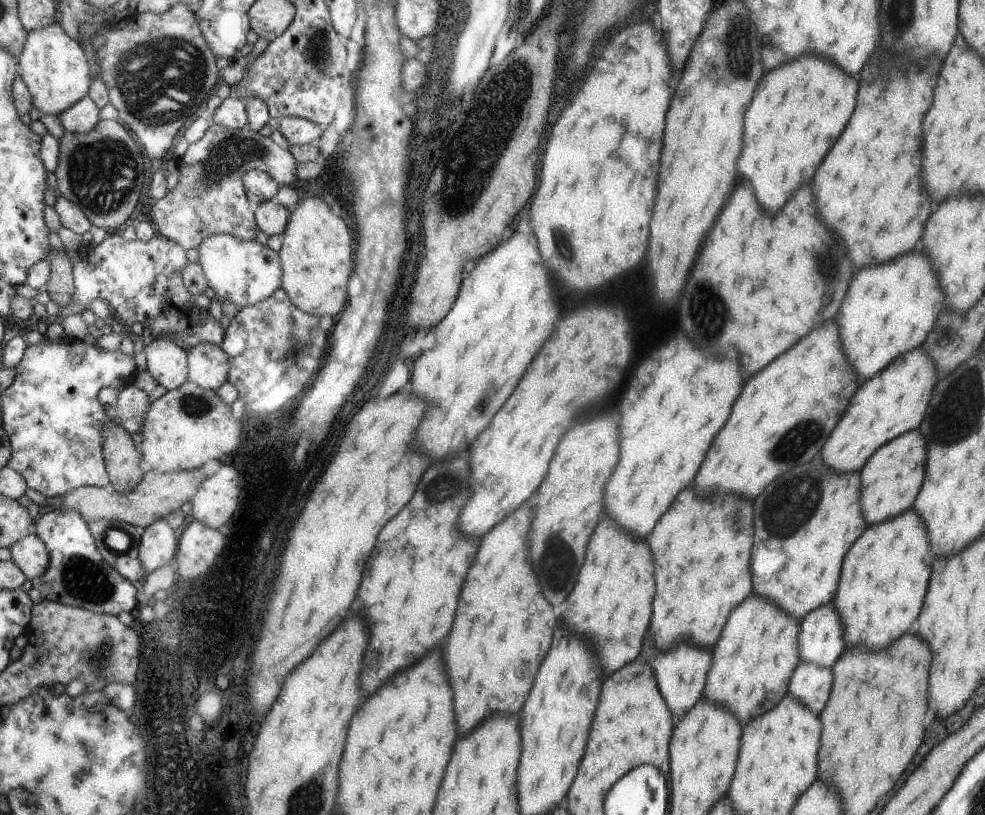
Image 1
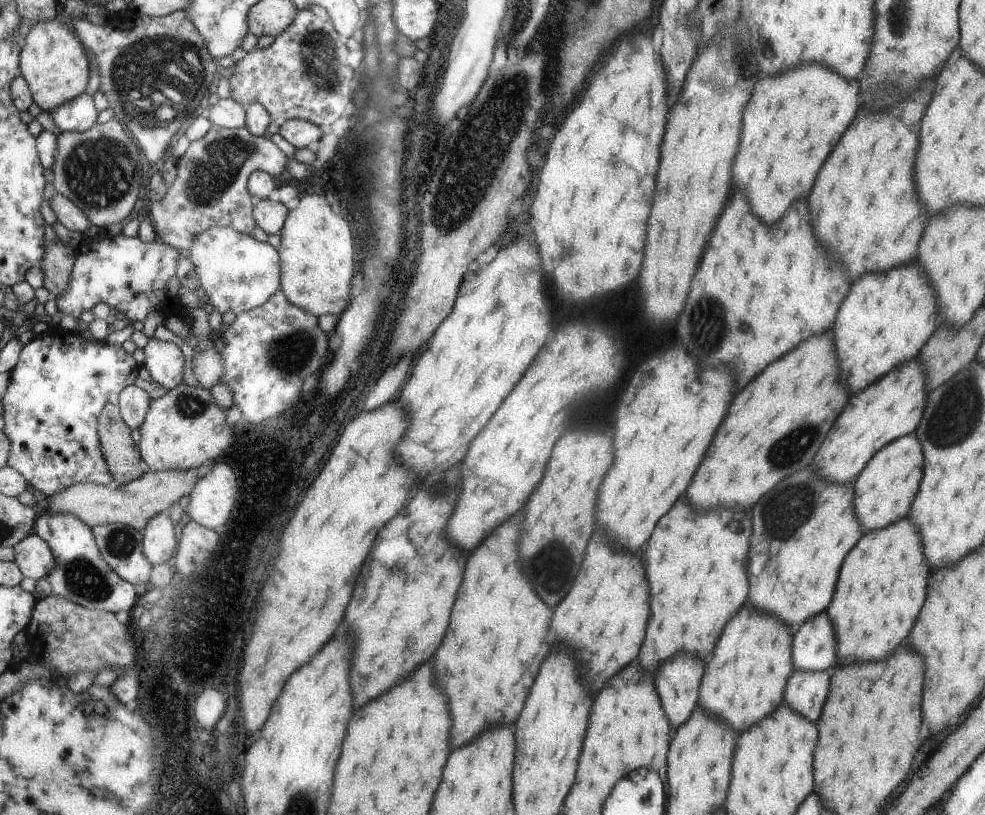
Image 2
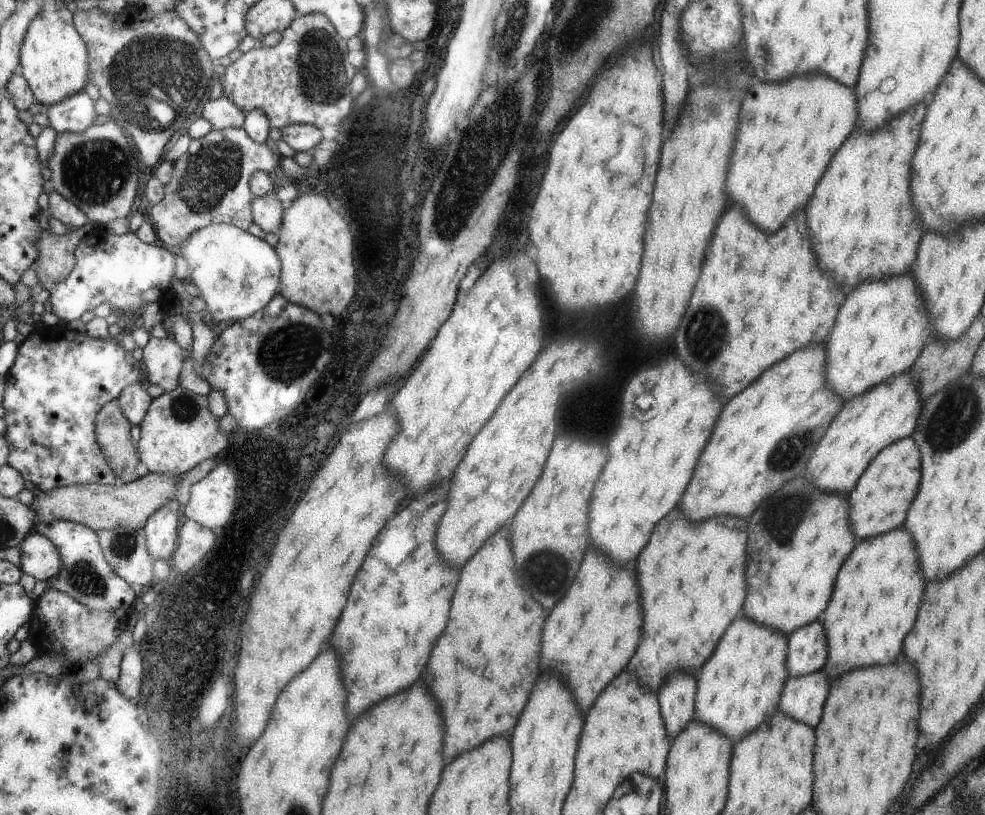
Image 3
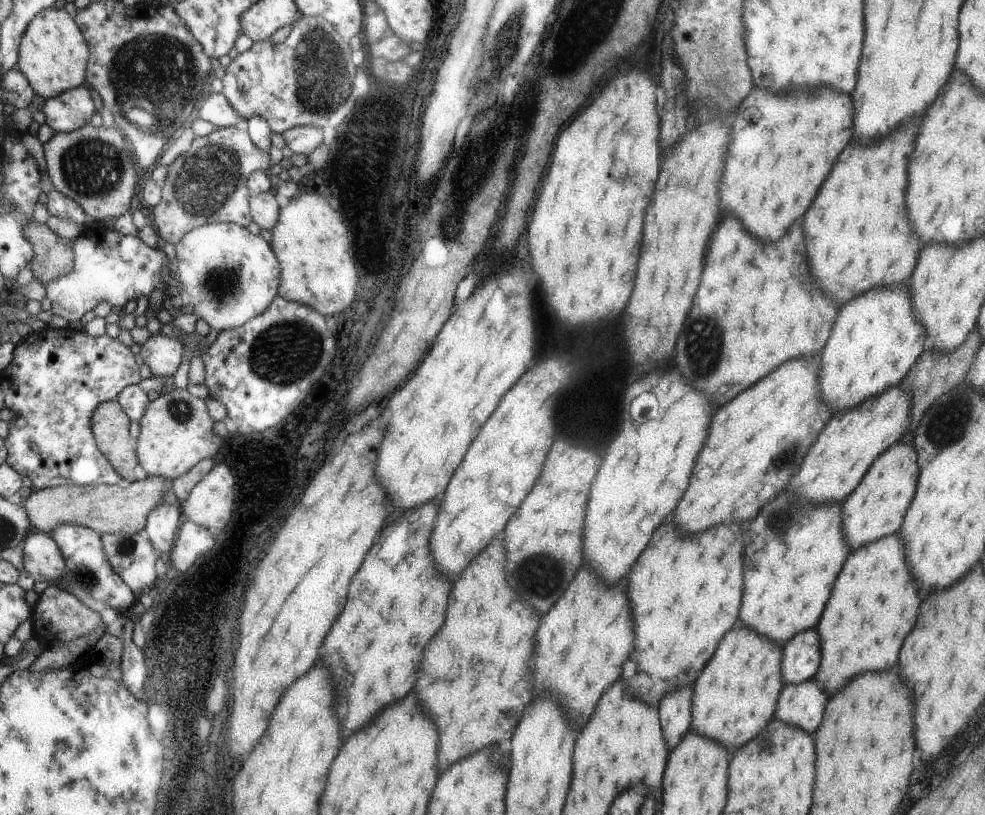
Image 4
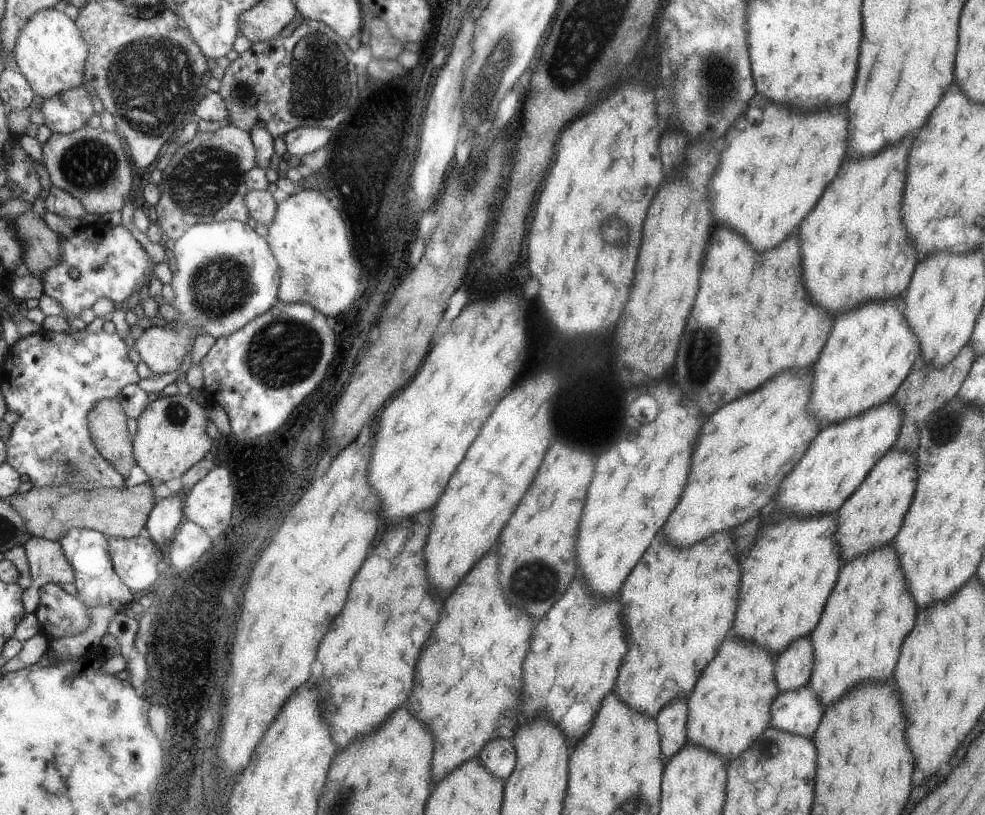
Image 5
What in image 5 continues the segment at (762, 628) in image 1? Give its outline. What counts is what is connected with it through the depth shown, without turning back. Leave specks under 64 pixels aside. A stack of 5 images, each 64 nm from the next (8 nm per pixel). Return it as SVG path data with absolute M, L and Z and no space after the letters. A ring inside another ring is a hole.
M733 638L723 640L723 648L719 648L719 656L715 656L715 660L707 664L707 672L703 672L703 680L695 684L695 692L691 692L691 700L689 700L691 704L686 702L686 742L699 744L715 752L728 766L735 758L739 758L741 752L745 752L745 748L751 746L753 740L758 739L770 725L771 708L778 695L778 684L775 684L774 679L774 658L761 646Z

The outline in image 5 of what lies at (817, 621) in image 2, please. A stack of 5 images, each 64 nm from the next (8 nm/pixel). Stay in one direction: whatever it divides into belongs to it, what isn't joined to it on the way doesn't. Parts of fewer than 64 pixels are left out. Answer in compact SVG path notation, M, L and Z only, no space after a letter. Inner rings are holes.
M801 636L774 658L774 679L778 692L801 688L809 680L813 668L812 653L811 640Z

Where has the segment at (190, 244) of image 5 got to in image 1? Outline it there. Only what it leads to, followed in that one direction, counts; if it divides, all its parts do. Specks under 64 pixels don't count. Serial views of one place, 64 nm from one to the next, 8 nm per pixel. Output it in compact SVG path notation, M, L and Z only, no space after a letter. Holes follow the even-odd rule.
M225 232L203 238L197 249L196 266L200 266L205 282L219 304L230 302L243 309L274 295L281 287L282 266L278 252L254 240L237 240ZM163 337L155 338L143 348L146 370L166 391L187 382L187 356L183 348Z

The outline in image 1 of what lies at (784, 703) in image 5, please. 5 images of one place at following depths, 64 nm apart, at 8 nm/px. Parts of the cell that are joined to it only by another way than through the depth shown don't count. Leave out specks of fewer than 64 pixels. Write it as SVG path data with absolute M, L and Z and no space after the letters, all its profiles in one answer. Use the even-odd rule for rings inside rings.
M803 661L793 672L786 694L795 697L795 700L803 700L801 704L807 704L807 708L815 708L815 712L821 712L829 698L829 690L831 670Z

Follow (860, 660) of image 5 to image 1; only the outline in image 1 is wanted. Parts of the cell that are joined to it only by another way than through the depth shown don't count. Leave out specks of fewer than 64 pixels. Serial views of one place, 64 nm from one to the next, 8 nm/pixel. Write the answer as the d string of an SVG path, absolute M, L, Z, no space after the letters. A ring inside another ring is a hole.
M911 508L883 520L883 524L871 524L858 538L843 559L838 588L831 602L845 626L845 644L861 644L869 652L877 652L905 634L917 618L933 554L923 522Z

